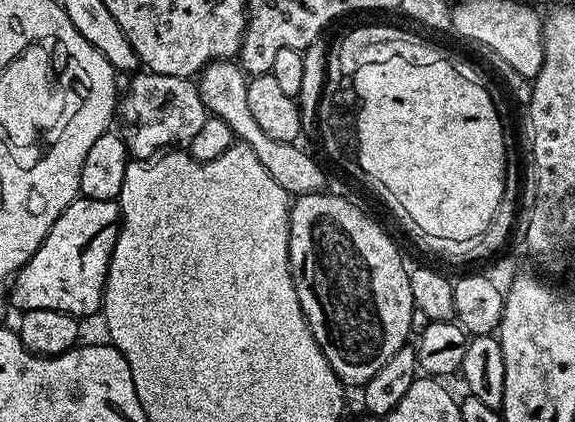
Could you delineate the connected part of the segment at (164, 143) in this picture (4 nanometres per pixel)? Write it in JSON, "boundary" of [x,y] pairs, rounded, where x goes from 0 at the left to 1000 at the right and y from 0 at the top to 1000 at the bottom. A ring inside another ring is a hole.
{"boundary":[[[256,166],[235,173],[226,187],[230,190],[223,213],[219,218],[217,211],[209,242],[209,263],[212,261],[212,275],[209,265],[209,289],[212,280],[209,315],[217,334],[221,363],[235,382],[259,382],[278,358],[327,341],[348,313],[350,296],[362,275],[362,263],[346,223],[343,197],[336,187],[285,180],[282,173],[264,173]]]}

